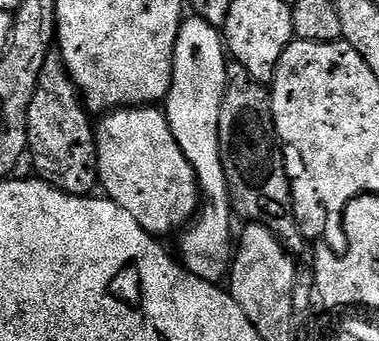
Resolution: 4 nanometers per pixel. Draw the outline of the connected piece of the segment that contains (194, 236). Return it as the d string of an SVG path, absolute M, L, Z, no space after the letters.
M198 16L184 17L175 45L173 80L165 99L165 113L181 152L185 152L189 164L193 164L203 203L197 217L182 231L178 257L190 274L216 284L228 277L233 257L231 193L219 151L219 117L227 87L228 65L229 55L220 27Z

